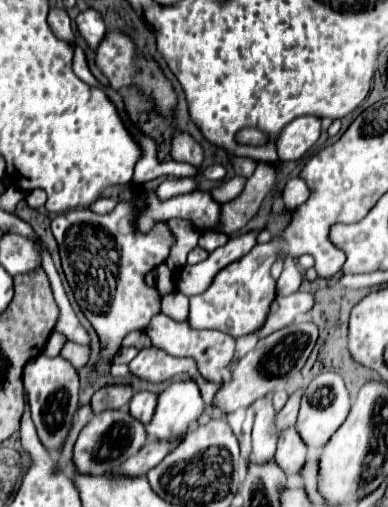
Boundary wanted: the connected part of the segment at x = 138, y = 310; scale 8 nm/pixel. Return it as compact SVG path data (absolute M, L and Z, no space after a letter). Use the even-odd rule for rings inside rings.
M138 191L134 199L118 203L108 215L74 209L68 211L68 217L56 217L52 221L52 233L60 247L64 275L74 291L76 303L82 307L102 341L104 359L100 369L104 373L110 371L112 357L120 349L122 337L130 331L142 331L152 315L160 311L160 295L156 289L144 285L144 275L168 259L174 235L166 221L158 221L148 233L142 233L136 219L144 207L146 195L144 191Z

